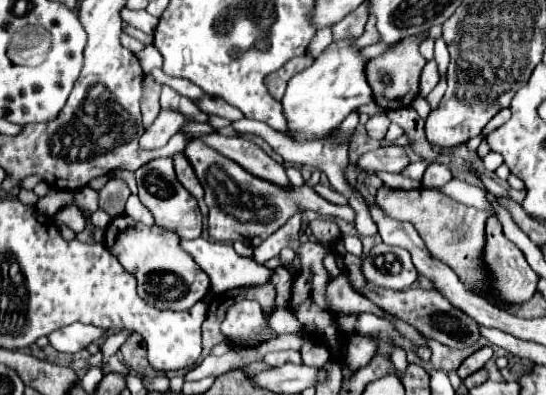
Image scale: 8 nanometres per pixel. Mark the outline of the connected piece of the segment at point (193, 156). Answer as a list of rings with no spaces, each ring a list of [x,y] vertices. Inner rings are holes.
[[[196,139],[190,141],[184,149],[184,155],[192,163],[194,173],[206,191],[204,199],[210,209],[208,233],[216,241],[242,241],[250,247],[258,247],[266,237],[270,237],[294,215],[294,209],[302,209],[302,211],[310,209],[320,215],[336,215],[346,221],[354,219],[354,211],[350,207],[328,203],[312,187],[270,185],[270,181],[262,181],[260,177],[254,177],[252,173],[244,171],[238,163],[206,147],[202,141]]]

